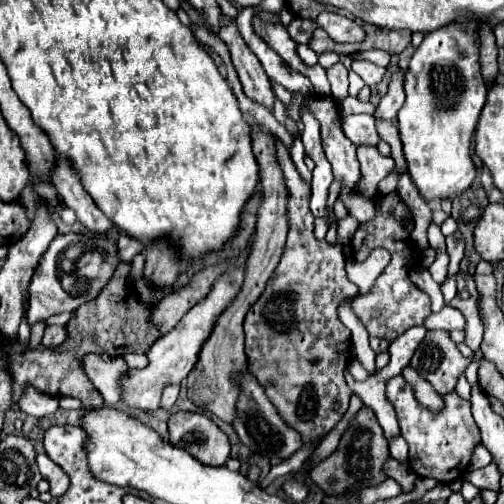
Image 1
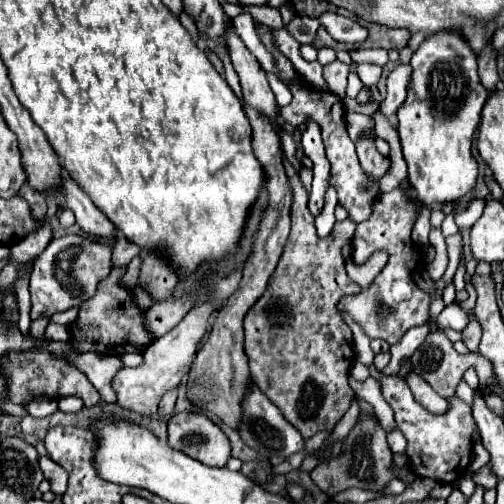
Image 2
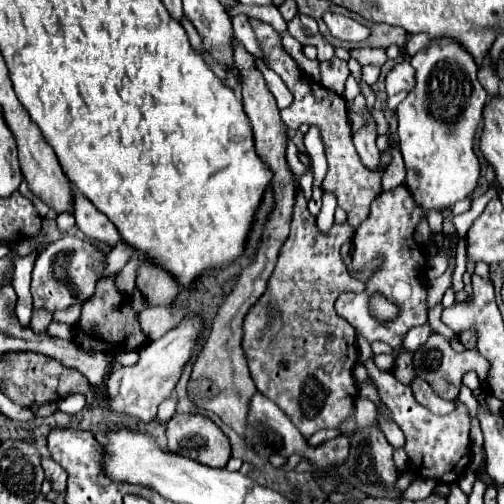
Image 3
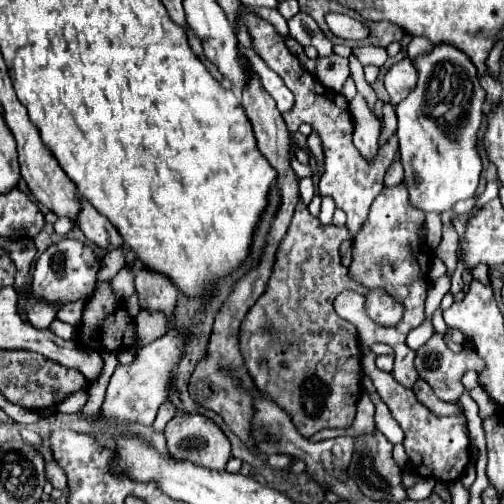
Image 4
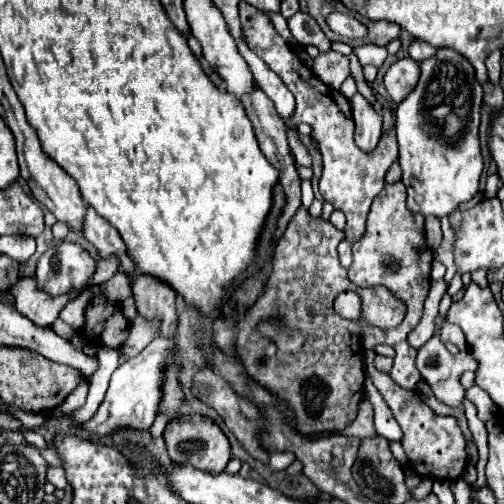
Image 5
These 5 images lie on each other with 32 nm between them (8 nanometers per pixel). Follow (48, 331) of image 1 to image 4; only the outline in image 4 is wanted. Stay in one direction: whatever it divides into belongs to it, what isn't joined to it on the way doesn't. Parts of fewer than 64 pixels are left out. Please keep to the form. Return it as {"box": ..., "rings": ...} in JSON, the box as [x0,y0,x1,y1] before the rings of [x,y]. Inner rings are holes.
{"box":[49,319,76,340],"rings":[[[55,319],[51,323],[51,325],[49,326],[49,329],[58,337],[65,340],[73,339],[76,333],[76,330],[73,326],[67,323],[64,323],[58,319]]]}

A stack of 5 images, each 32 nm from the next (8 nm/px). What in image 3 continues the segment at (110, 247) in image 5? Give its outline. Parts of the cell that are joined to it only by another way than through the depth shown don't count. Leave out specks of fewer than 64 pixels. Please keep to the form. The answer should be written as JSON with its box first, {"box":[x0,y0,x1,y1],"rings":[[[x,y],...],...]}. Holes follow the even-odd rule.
{"box":[72,186,120,246],"rings":[[[72,186],[72,208],[76,216],[76,226],[86,236],[116,246],[116,242],[120,240],[116,226],[112,226],[112,222],[102,212],[98,212],[96,206],[76,186]]]}

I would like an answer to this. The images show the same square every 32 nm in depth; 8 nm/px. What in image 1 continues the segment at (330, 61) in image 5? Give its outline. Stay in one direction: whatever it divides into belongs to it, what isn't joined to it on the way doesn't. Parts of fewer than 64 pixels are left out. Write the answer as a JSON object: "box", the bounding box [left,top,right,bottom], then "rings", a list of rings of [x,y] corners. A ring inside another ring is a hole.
{"box":[328,64,348,102],"rings":[[[336,64],[334,68],[328,70],[328,80],[332,84],[332,96],[342,102],[344,98],[348,98],[348,70],[344,68],[344,64]]]}

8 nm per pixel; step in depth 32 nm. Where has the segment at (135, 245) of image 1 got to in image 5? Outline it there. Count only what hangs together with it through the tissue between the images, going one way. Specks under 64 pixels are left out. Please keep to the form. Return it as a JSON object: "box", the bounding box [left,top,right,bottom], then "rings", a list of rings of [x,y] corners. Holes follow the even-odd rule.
{"box":[90,258,118,286],"rings":[[[108,258],[108,260],[100,260],[98,262],[98,266],[96,266],[96,274],[94,274],[94,278],[90,280],[90,284],[92,286],[98,286],[98,284],[102,284],[102,282],[106,282],[106,280],[110,280],[116,272],[118,272],[118,260],[116,258]]]}

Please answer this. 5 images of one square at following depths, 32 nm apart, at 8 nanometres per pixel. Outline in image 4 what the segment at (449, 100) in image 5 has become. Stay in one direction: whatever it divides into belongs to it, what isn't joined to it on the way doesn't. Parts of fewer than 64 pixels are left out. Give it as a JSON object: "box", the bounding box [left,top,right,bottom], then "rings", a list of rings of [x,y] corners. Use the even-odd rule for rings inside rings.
{"box":[396,42,486,212],"rings":[[[442,42],[434,46],[428,54],[422,54],[412,60],[418,70],[416,88],[396,106],[398,116],[398,142],[400,142],[400,158],[404,166],[404,184],[410,192],[412,206],[424,212],[446,212],[452,210],[456,202],[472,198],[478,188],[478,178],[482,172],[482,160],[476,150],[476,132],[482,122],[482,104],[486,92],[482,90],[476,66],[472,60],[458,50],[456,46]]]}

